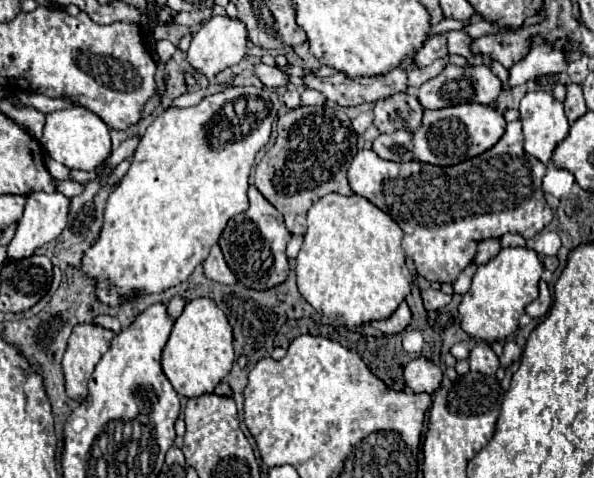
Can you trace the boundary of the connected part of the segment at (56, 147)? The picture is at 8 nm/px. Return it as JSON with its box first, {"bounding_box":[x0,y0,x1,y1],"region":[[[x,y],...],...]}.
{"bounding_box":[42,106,112,172],"region":[[[84,106],[58,110],[46,116],[42,146],[56,162],[62,162],[64,166],[74,168],[74,170],[94,172],[98,166],[104,164],[104,160],[112,152],[110,128],[104,124],[102,118],[98,118],[94,112],[90,112]]]}

